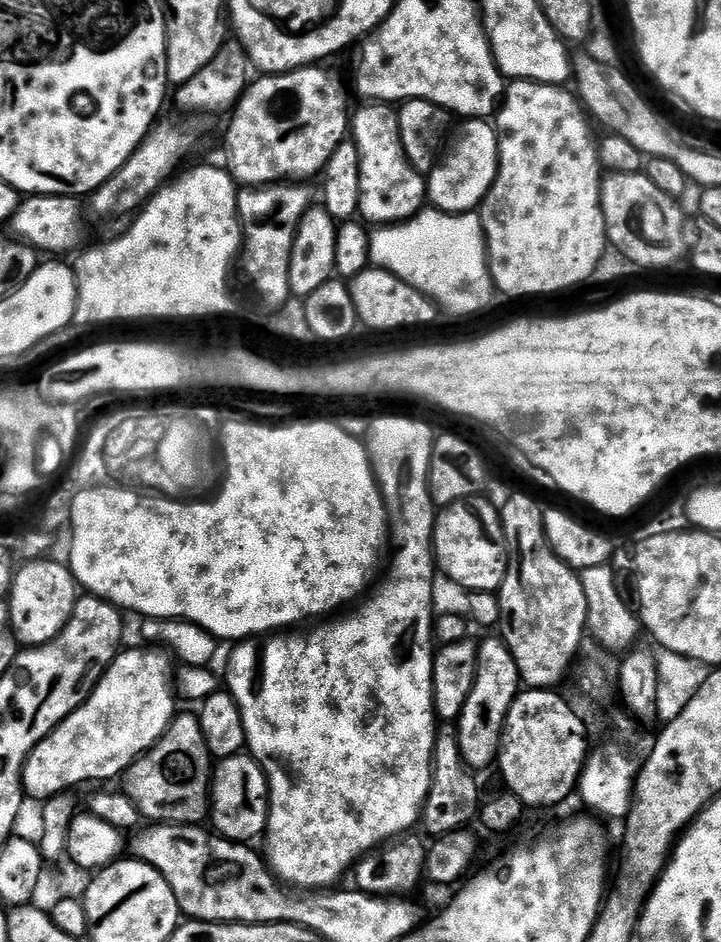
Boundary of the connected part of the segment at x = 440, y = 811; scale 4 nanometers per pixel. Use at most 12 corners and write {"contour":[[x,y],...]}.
{"contour":[[453,721],[437,725],[422,826],[433,837],[473,821],[468,776]]}

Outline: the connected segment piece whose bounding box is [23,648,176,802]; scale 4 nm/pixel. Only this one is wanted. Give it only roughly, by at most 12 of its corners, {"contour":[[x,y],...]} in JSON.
{"contour":[[121,651],[23,766],[29,801],[121,777],[176,714],[167,653]]}

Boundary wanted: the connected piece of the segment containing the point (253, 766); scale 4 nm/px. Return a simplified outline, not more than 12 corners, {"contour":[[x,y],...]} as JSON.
{"contour":[[251,755],[215,765],[210,824],[252,842],[268,826],[268,780]]}

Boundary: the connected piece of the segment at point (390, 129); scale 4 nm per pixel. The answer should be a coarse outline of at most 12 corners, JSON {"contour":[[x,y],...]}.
{"contour":[[388,102],[355,109],[360,211],[369,225],[409,220],[426,180],[406,158]]}

